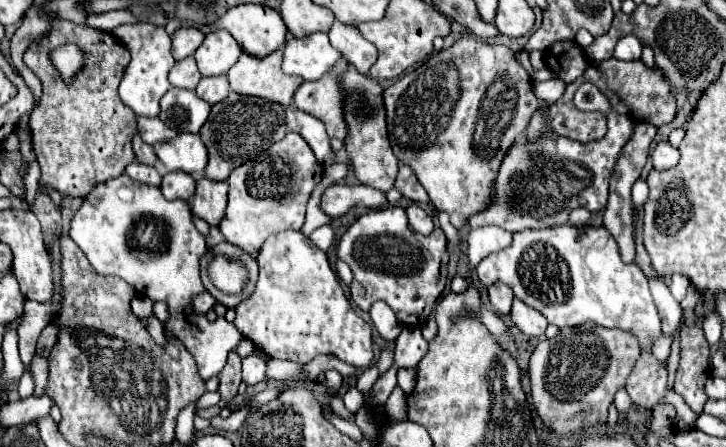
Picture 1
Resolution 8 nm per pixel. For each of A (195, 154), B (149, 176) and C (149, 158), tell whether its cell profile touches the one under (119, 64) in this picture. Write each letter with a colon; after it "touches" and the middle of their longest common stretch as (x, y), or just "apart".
A: apart
B: touches (127, 165)
C: touches (132, 146)

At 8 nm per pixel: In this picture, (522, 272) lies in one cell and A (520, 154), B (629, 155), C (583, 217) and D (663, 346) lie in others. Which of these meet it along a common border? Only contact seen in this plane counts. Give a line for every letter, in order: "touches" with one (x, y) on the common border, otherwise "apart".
A: touches (540, 227)
B: touches (617, 246)
C: touches (577, 227)
D: touches (652, 339)

